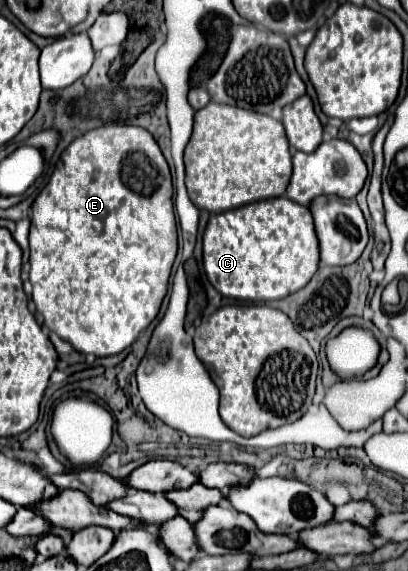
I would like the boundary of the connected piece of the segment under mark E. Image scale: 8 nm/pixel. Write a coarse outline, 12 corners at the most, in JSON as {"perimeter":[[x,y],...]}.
{"perimeter":[[149,131],[69,143],[31,207],[31,299],[79,353],[157,317],[175,255]]}

